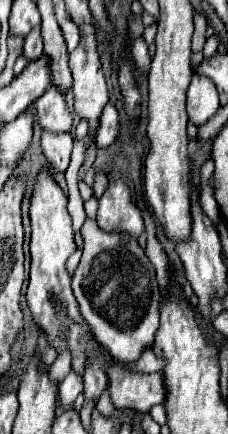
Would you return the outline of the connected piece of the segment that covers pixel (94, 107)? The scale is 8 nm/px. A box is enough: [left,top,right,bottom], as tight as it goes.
[69,26,109,138]

